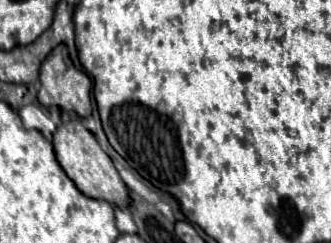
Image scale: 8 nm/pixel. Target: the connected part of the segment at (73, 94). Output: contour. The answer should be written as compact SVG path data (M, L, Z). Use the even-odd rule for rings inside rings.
M58 45L42 63L40 69L40 93L38 93L38 101L44 107L60 107L62 111L68 113L76 113L78 117L90 117L92 115L92 103L90 103L90 89L92 89L92 81L86 73L78 71L70 57L68 57L68 49L66 45Z

